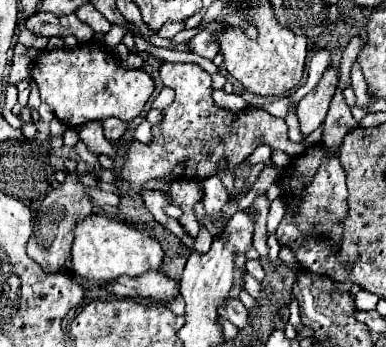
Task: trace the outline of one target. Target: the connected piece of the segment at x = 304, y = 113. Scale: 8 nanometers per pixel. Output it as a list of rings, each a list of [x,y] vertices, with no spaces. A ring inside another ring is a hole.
[[[328,67],[322,79],[318,81],[318,85],[312,89],[312,93],[300,99],[296,115],[300,119],[300,127],[304,135],[312,133],[324,123],[324,117],[328,113],[328,105],[336,91],[336,85],[338,85],[338,73],[334,71],[334,67]]]

